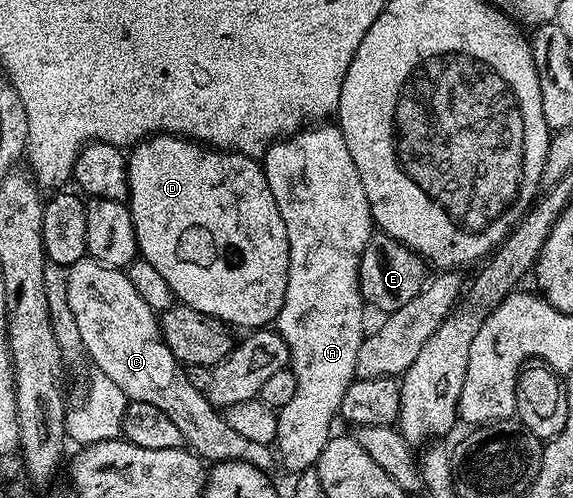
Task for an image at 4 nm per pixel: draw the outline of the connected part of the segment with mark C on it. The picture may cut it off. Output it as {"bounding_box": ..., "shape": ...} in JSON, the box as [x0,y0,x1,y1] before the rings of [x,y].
{"bounding_box":[66,255,275,470],"shape":[[[86,255],[68,266],[66,273],[67,301],[75,323],[78,324],[82,350],[93,360],[92,368],[96,372],[107,375],[107,379],[111,379],[111,383],[115,383],[115,387],[119,387],[119,391],[123,391],[129,401],[151,403],[151,407],[159,407],[159,411],[163,411],[163,415],[167,415],[167,419],[171,419],[171,423],[179,427],[179,435],[183,435],[185,445],[206,462],[249,461],[257,469],[272,470],[273,461],[275,465],[274,450],[263,443],[251,443],[251,439],[246,439],[245,436],[238,435],[232,427],[227,427],[224,416],[216,405],[210,403],[208,396],[202,390],[191,387],[184,372],[177,373],[179,363],[162,339],[160,320],[156,312],[144,302],[124,270],[99,264]]]}

